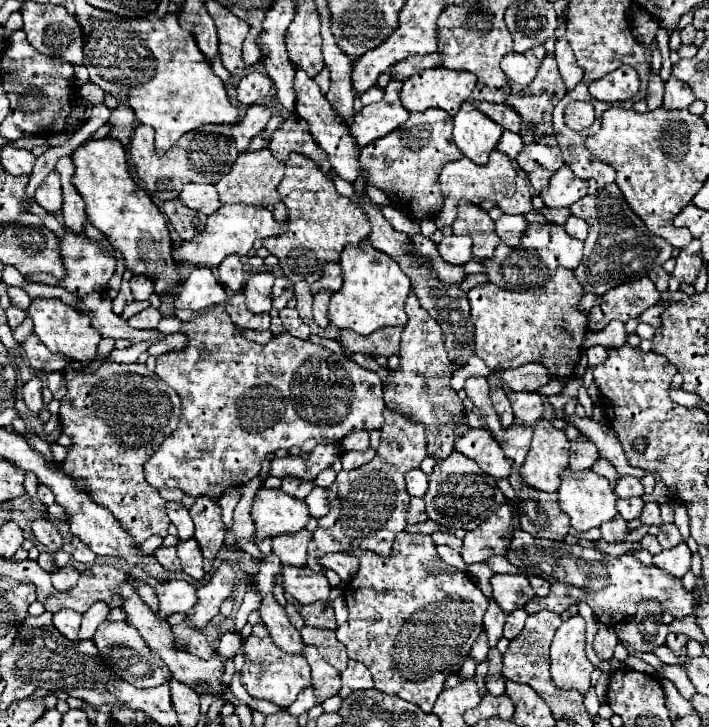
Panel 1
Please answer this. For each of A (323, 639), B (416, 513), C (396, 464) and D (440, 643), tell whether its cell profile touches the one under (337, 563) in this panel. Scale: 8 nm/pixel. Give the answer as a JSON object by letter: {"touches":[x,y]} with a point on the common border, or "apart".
{"A":"apart","B":"apart","C":{"touches":[329,552]},"D":{"touches":[356,567]}}

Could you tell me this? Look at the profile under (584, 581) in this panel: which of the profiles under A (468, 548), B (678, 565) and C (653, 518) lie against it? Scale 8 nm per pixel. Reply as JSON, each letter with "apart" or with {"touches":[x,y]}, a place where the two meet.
{"A":{"touches":[511,542]},"B":{"touches":[666,571]},"C":"apart"}

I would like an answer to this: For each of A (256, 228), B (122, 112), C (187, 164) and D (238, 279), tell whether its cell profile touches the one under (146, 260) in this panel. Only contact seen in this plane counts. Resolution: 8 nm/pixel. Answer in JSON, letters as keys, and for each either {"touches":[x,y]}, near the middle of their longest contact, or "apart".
{"A":{"touches":[174,257]},"B":{"touches":[118,140]},"C":{"touches":[147,192]},"D":"apart"}

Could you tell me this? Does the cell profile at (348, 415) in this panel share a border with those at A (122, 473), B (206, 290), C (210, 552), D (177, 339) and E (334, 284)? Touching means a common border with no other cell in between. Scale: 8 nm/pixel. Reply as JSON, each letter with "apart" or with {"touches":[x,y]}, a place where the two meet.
{"A":{"touches":[167,436]},"B":{"touches":[214,305]},"C":{"touches":[206,496]},"D":{"touches":[177,350]},"E":"apart"}

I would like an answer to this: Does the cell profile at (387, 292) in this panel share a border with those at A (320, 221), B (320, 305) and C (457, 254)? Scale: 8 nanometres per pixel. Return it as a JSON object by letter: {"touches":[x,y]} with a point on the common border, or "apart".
{"A":{"touches":[350,243]},"B":{"touches":[328,308]},"C":"apart"}

